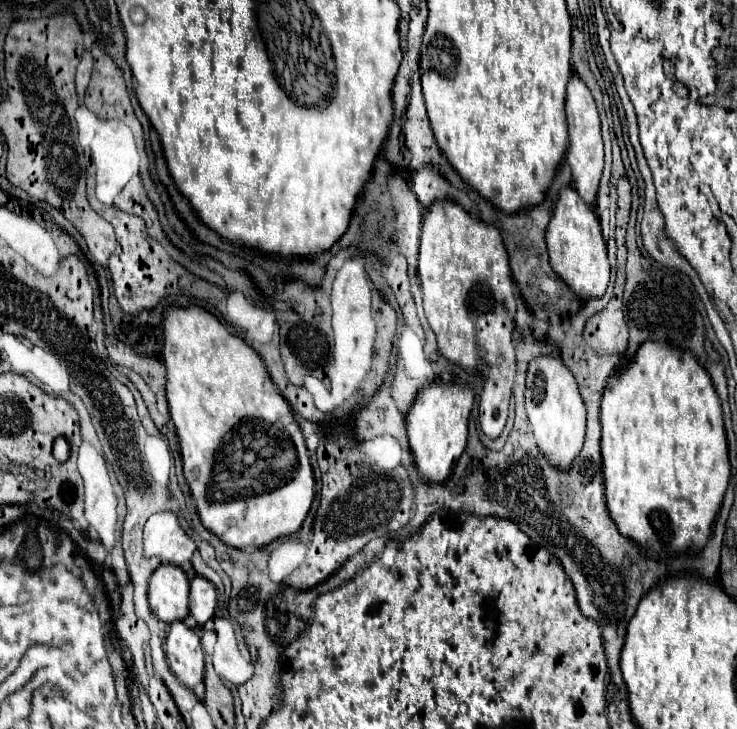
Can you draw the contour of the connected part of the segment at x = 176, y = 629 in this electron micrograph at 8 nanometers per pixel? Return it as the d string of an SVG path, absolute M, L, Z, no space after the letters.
M173 622L165 640L165 656L171 672L187 688L195 688L203 682L203 648L195 630L183 622Z

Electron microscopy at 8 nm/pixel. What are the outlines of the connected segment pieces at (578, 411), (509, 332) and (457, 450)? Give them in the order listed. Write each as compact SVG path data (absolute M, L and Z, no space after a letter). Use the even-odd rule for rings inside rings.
M543 354L529 362L525 408L529 422L533 426L535 440L539 448L545 452L545 458L557 468L569 468L571 460L581 452L583 446L587 408L581 390L577 386L577 378L563 362L563 358Z
M439 200L439 202L433 202L431 206L425 208L423 212L423 226L421 226L421 246L419 246L419 282L421 282L421 292L423 292L423 308L425 308L425 316L427 316L427 322L431 326L431 330L435 332L437 336L437 344L439 344L439 352L455 362L455 364L461 364L463 368L467 370L475 370L479 368L479 372L483 372L483 364L487 362L491 368L487 372L487 376L483 374L483 392L481 392L481 402L479 402L479 422L481 422L481 430L489 436L489 438L497 438L507 422L507 410L509 410L509 400L511 400L511 394L513 394L513 378L515 378L515 348L513 348L513 330L515 330L515 292L513 292L513 280L511 280L511 272L509 272L509 262L507 262L507 256L505 256L505 246L503 246L503 240L501 240L501 234L495 226L491 224L485 224L481 218L475 218L471 216L459 202L455 200Z
M433 382L423 388L407 412L407 436L423 480L445 482L467 444L467 422L475 404L475 390L459 382Z

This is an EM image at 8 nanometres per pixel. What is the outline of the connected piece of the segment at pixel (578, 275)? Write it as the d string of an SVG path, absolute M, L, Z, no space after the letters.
M563 186L559 192L551 222L545 232L545 242L553 270L573 288L579 298L585 300L605 294L609 284L609 262L599 218L595 210L585 200L581 200L573 186Z

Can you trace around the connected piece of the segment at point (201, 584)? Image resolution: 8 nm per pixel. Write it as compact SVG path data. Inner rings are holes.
M195 576L191 580L191 594L189 594L189 610L191 616L203 626L209 618L213 618L217 606L217 588L211 580Z

